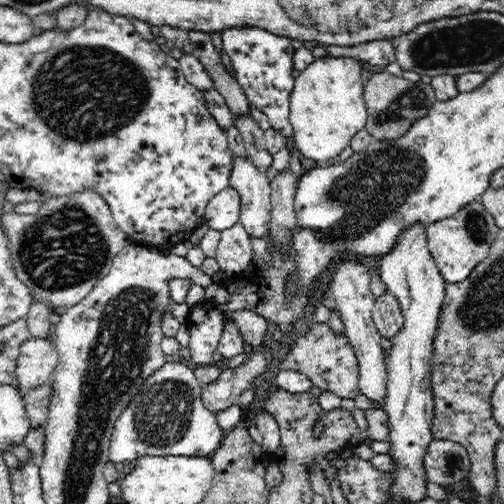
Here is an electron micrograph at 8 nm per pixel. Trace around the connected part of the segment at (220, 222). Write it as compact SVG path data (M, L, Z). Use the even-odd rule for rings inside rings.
M230 185L215 194L205 212L205 228L226 230L239 222L240 192Z

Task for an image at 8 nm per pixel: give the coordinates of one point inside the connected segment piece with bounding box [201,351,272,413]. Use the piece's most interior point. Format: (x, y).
(224, 392)

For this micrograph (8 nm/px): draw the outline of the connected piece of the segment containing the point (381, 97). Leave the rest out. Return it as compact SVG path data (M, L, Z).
M386 70L365 81L363 99L367 108L367 121L363 129L373 136L374 141L390 141L404 136L412 124L424 118L437 101L431 84L421 80L411 82Z

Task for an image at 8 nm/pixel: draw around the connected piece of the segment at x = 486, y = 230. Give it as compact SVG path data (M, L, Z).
M480 199L461 206L452 216L426 224L428 245L434 261L447 283L462 282L470 272L485 260L495 242L498 231L494 217L484 208Z

